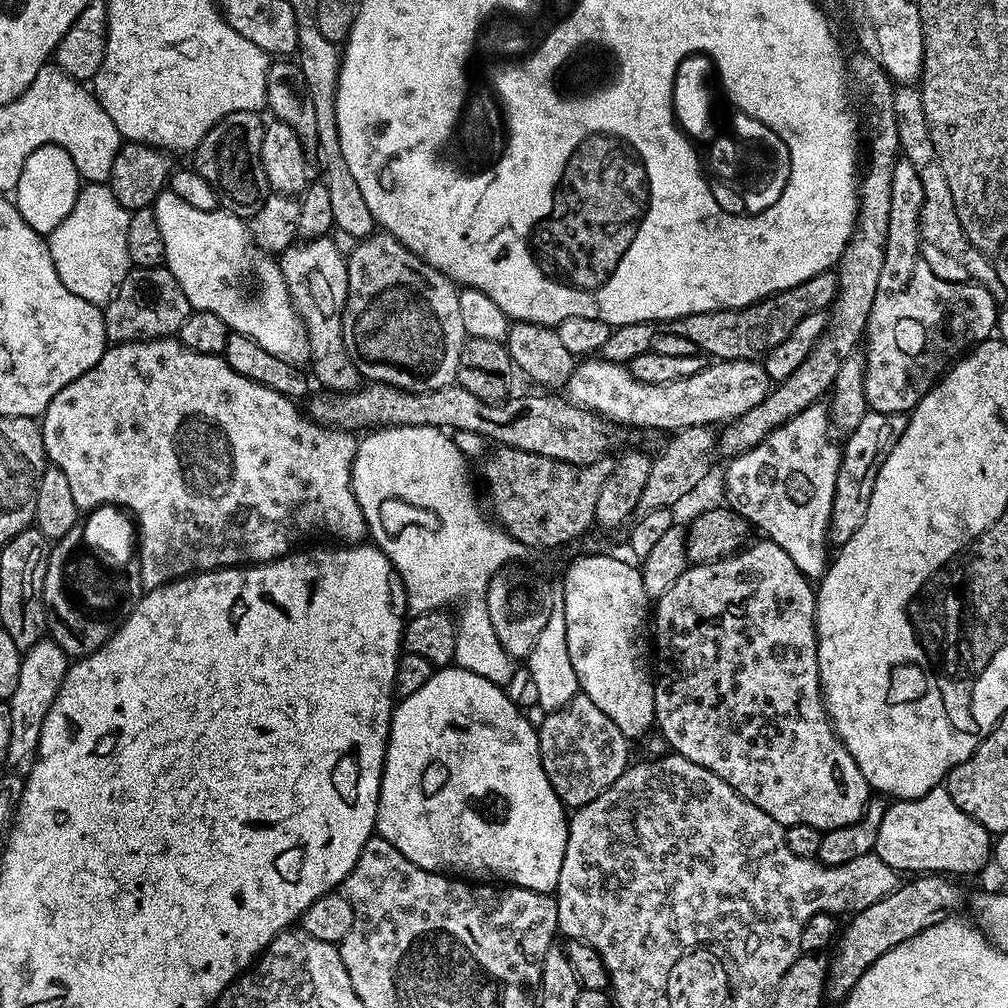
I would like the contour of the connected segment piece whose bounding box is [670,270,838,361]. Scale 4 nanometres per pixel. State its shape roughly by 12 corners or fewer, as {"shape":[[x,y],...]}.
{"shape":[[835,271],[670,331],[713,361],[759,361],[806,314],[831,309]]}

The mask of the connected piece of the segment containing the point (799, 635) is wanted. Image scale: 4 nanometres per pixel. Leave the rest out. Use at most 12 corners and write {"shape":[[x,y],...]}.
{"shape":[[760,538],[654,604],[655,727],[779,824],[870,789]]}

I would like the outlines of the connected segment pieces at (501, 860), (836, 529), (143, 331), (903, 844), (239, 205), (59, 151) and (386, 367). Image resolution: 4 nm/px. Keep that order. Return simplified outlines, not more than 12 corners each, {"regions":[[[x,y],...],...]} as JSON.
{"regions":[[[501,685],[393,707],[375,831],[551,895],[569,819]],[[869,410],[843,441],[828,527],[833,545],[862,526],[874,478],[906,430]],[[166,266],[129,267],[103,305],[112,344],[179,333],[194,309]],[[947,787],[889,803],[874,851],[901,874],[989,867],[993,833]],[[235,112],[190,160],[219,207],[251,218],[268,201],[260,112]],[[57,144],[38,146],[14,193],[47,234],[74,210],[82,178]],[[389,232],[347,253],[365,381],[453,383],[457,285]]]}

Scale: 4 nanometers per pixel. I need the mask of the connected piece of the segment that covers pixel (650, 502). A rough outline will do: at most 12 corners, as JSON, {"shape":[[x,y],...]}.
{"shape":[[711,427],[682,428],[655,453],[637,513],[675,509],[707,478]]}

